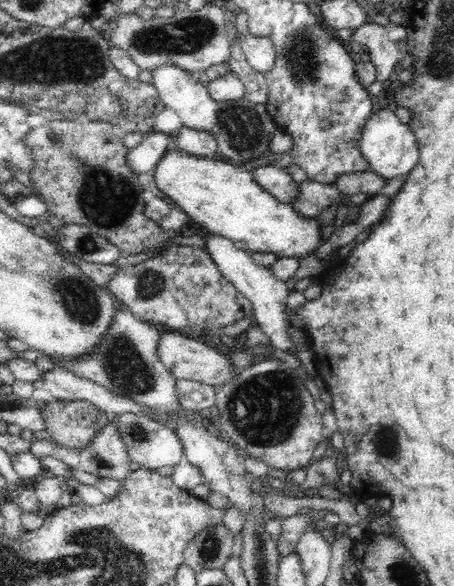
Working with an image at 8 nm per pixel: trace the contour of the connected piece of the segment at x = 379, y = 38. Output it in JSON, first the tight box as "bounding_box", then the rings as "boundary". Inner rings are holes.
{"bounding_box":[349,22,410,82],"boundary":[[[366,22],[354,30],[349,38],[368,48],[371,62],[375,66],[377,80],[384,82],[395,76],[394,65],[406,55],[410,55],[406,28],[402,24],[389,22],[386,25]]]}

